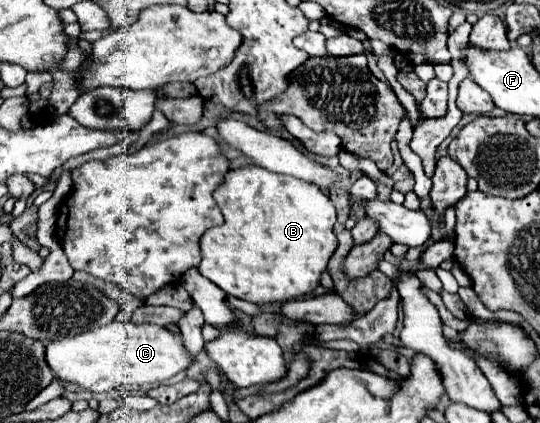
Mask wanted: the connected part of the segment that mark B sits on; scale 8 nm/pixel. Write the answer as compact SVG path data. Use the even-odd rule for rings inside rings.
M246 164L228 170L220 186L214 190L214 196L224 214L224 224L214 226L202 234L202 260L198 266L198 270L210 282L220 286L228 296L236 296L254 304L294 300L320 284L320 272L328 266L328 260L336 250L336 236L332 232L336 210L330 198L318 186L262 170L254 164Z

